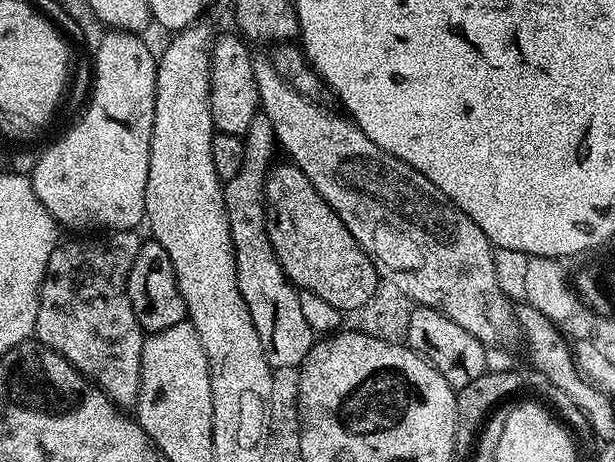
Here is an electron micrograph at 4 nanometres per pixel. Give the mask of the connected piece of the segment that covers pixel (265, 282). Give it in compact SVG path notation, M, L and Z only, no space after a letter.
M257 114L250 122L248 131L242 137L244 141L244 161L242 170L234 174L224 184L224 205L228 211L232 249L236 252L236 273L238 290L246 298L250 318L258 330L262 350L269 364L275 368L295 369L304 359L314 343L314 334L306 326L306 317L302 314L300 292L295 284L288 280L279 264L279 258L271 246L266 227L265 184L273 167L272 155L278 152L275 130L263 114Z

